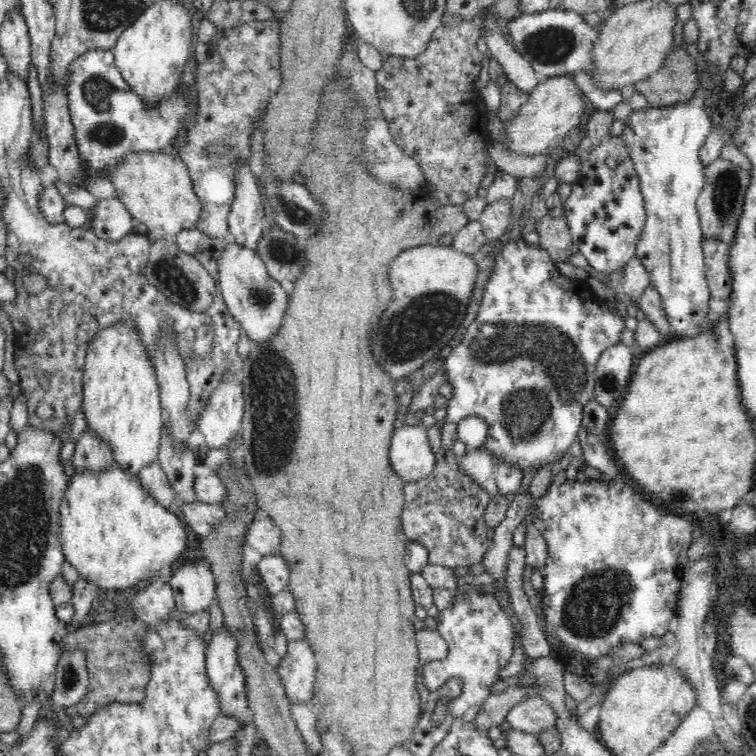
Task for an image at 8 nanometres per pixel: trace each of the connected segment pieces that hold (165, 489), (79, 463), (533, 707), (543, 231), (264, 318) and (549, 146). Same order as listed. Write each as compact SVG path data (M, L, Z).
M158 461L151 462L139 472L138 477L140 477L140 485L150 493L150 497L154 497L158 503L162 504L163 508L168 510L176 498L177 492L172 489L160 463Z
M87 428L77 442L72 463L76 473L78 471L99 473L114 464L114 454L107 442Z
M532 696L518 702L504 719L514 730L538 735L542 730L556 729L558 717L552 703L540 696Z
M564 215L542 216L535 224L535 231L539 234L540 245L547 250L554 262L568 261L572 254L578 252L578 245L574 245L574 239Z
M233 242L226 245L218 263L218 287L228 310L244 328L254 344L269 341L278 332L284 320L288 305L289 294L284 291L280 282L268 274L268 269L262 257L255 249L238 245Z
M568 74L542 79L534 92L528 96L528 102L520 106L518 114L510 122L504 124L507 134L506 149L522 155L537 155L552 152L558 144L562 144L564 137L570 130L580 124L580 118L586 112L585 94L578 89L574 78Z

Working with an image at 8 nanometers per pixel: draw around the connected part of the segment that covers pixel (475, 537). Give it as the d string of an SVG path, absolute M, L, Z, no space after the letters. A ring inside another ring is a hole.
M440 447L435 454L434 470L417 481L404 486L402 532L408 540L428 549L429 562L445 567L470 567L478 564L490 548L485 511L491 496L457 463L452 450Z

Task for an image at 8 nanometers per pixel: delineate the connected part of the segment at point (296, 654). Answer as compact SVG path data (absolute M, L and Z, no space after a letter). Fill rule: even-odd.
M306 639L288 642L288 653L276 666L284 692L289 701L310 704L314 696L314 672L318 672L318 662L314 649Z

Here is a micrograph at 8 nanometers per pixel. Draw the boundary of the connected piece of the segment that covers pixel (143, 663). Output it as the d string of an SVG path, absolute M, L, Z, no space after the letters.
M118 615L104 616L91 624L70 631L62 642L62 653L80 649L86 651L88 688L78 704L66 707L68 718L89 718L98 709L112 703L141 703L147 693L147 682L152 679L152 662L144 653L139 636L148 628L140 619Z

